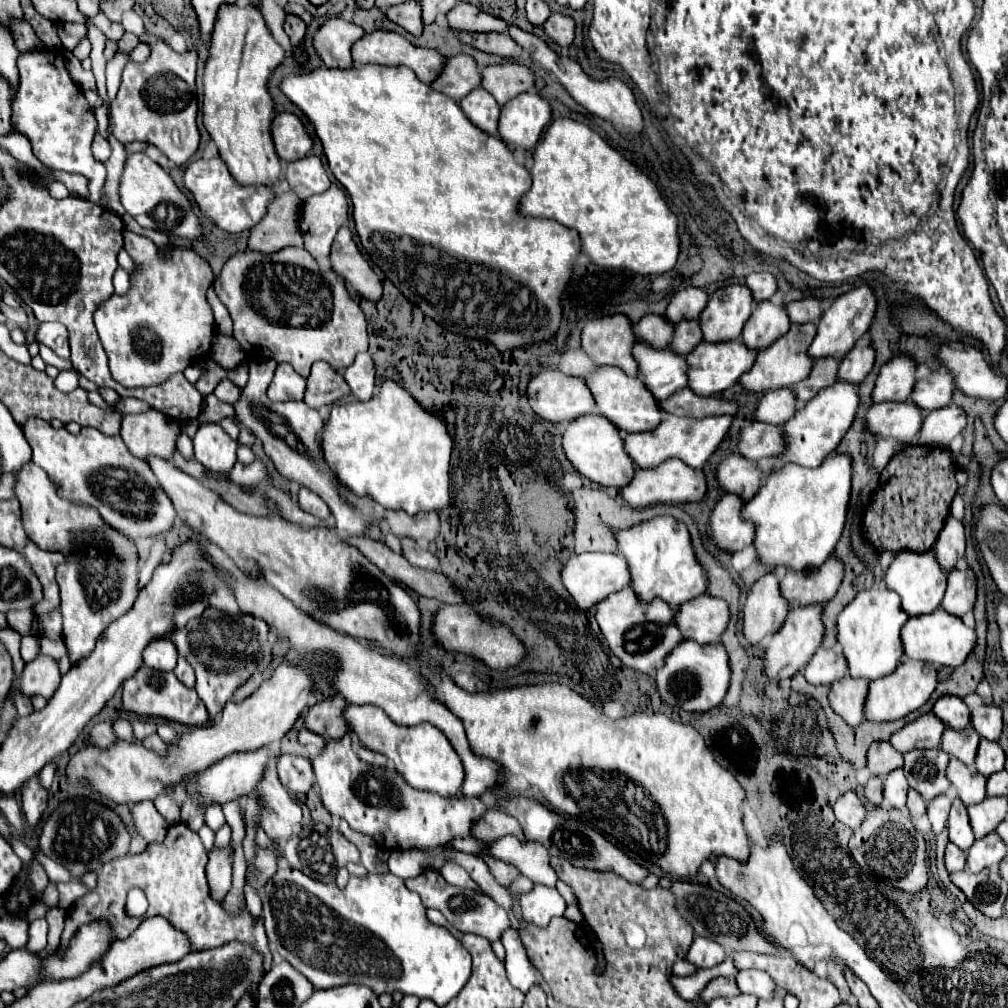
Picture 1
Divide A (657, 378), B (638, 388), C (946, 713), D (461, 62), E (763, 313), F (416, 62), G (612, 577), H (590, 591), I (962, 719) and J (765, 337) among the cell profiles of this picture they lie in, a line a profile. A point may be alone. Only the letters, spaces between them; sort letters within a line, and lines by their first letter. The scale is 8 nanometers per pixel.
A
B
C I
D
E J
F
G H

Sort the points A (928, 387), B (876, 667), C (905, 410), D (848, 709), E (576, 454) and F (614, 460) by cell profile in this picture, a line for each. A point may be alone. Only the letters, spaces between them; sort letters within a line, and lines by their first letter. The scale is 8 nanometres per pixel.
A
B
C
D
E F

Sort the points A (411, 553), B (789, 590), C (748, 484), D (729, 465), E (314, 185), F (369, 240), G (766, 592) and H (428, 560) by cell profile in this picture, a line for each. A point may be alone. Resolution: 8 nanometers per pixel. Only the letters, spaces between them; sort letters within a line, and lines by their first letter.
A H
B
C D
E
F
G

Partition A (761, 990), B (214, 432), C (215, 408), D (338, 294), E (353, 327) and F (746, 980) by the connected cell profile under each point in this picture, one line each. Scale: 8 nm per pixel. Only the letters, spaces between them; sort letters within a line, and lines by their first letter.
A F
B
C
D E

